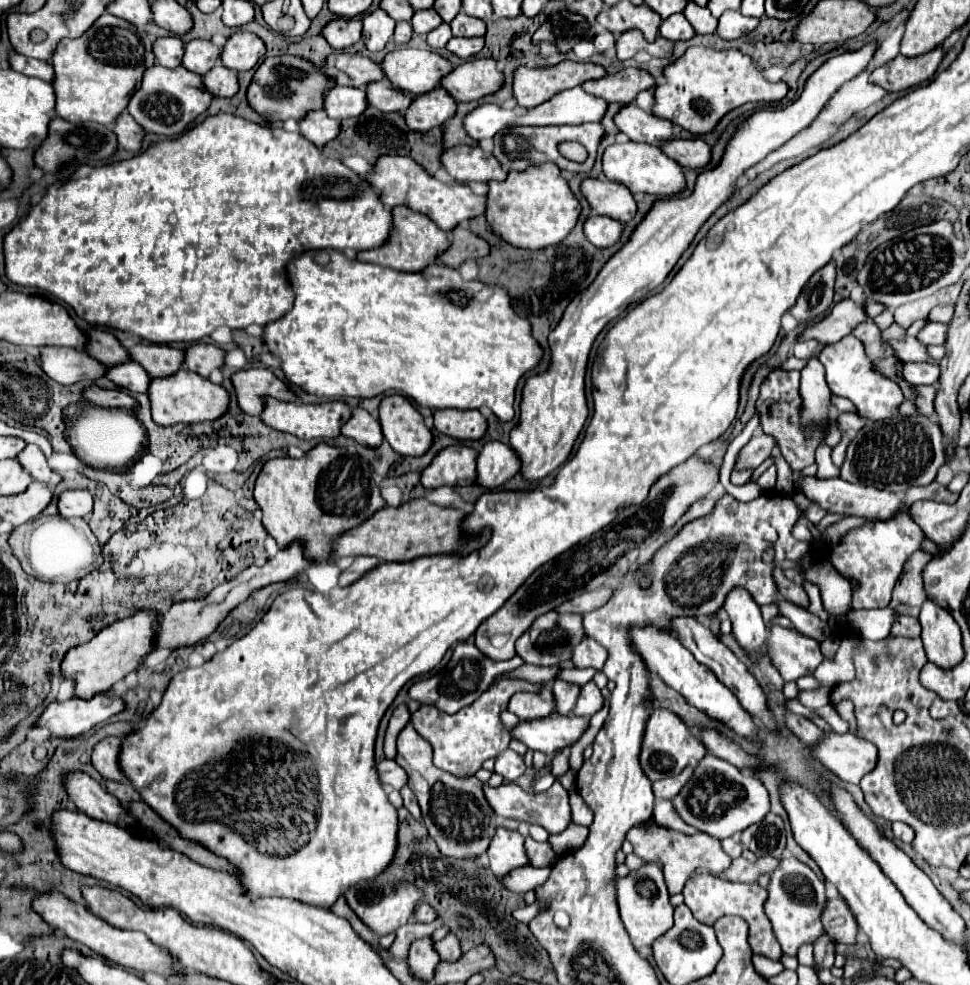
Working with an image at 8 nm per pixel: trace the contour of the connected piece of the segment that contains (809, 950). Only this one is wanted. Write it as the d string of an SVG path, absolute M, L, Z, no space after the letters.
M805 943L805 945L799 947L797 959L799 959L801 965L811 965L813 967L813 947L811 947L811 943Z

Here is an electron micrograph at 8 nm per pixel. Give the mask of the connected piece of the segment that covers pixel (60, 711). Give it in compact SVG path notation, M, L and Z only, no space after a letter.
M103 693L93 699L69 699L63 703L49 703L41 717L37 717L35 727L45 727L53 737L77 737L93 727L103 725L109 717L123 711L123 701L119 697L107 697Z

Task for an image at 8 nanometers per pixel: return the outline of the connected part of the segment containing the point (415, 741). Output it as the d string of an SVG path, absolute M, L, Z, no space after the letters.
M407 723L405 729L399 733L395 761L407 771L407 785L419 801L423 823L429 829L429 835L437 841L443 855L459 859L483 855L487 851L491 833L495 833L495 827L499 825L491 807L487 807L487 801L483 799L483 783L477 777L461 779L457 775L437 769L431 763L431 743L423 739L411 723Z

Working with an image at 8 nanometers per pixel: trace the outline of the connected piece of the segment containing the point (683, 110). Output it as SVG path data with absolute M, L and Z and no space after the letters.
M701 45L689 47L683 57L663 69L663 77L665 83L655 87L655 103L651 111L693 135L711 131L725 113L743 103L771 103L787 95L787 85L783 81L769 83L763 79L761 71L753 65L753 59L737 49L715 51Z

